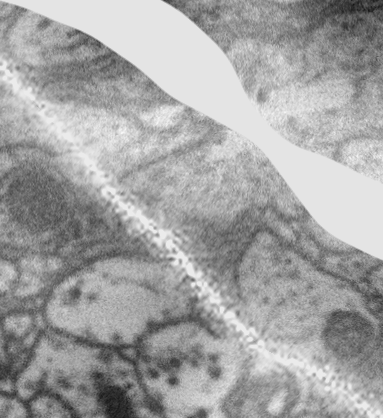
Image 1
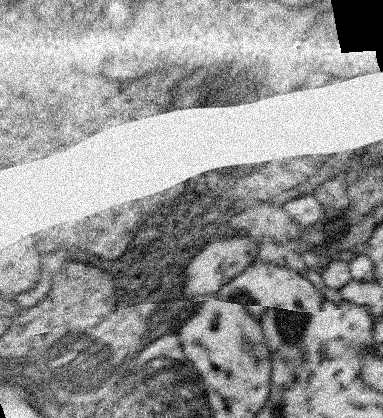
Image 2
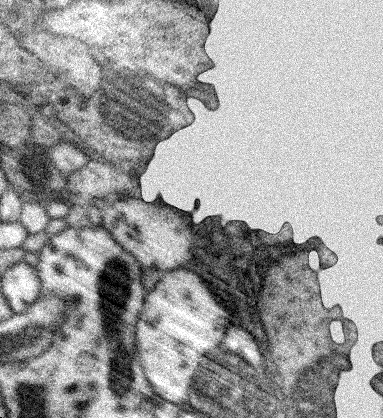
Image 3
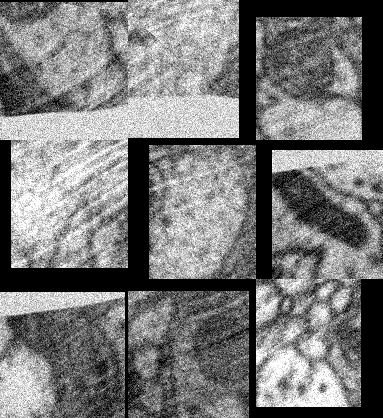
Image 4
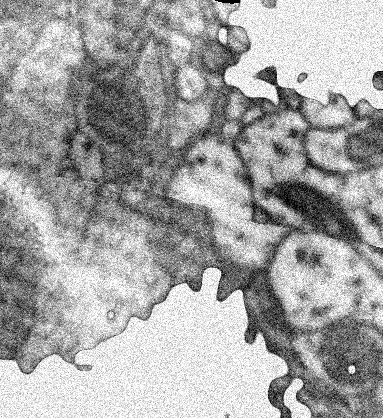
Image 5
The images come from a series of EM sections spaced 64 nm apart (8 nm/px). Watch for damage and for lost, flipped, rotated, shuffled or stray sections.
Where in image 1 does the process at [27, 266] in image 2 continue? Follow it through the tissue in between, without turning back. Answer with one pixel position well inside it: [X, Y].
[373, 165]

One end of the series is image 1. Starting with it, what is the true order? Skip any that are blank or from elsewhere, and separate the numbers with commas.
1, 5, 4, 3, 2

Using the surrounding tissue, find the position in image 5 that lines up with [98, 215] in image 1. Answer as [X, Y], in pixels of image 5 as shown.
[123, 176]

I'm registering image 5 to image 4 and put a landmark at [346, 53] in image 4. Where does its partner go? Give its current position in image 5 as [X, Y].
[309, 368]

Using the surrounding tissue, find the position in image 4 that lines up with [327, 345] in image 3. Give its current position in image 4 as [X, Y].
[55, 16]

